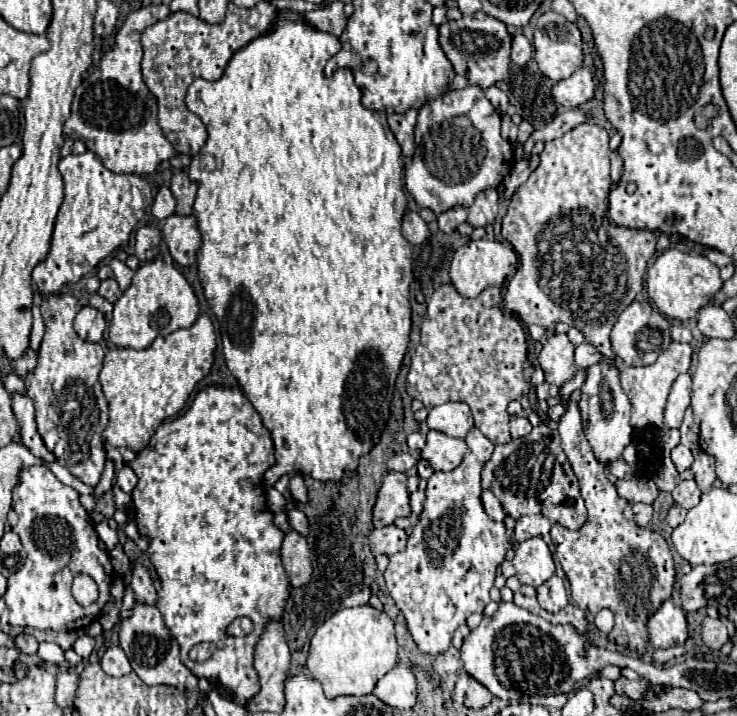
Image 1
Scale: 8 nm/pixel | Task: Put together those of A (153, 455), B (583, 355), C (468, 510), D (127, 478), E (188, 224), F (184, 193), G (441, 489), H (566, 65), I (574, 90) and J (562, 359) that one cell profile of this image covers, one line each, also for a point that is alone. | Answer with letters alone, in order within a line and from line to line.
A
B
C G
D
E
F
H
I
J

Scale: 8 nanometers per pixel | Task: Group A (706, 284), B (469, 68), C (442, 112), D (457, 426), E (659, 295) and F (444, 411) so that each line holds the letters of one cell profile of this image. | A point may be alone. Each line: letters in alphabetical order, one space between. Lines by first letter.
A E
B
C
D F

